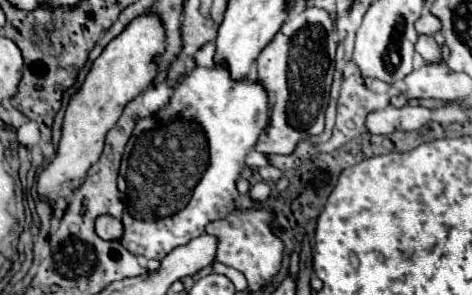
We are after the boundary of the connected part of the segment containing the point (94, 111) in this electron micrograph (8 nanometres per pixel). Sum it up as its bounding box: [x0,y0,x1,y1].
[38,16,164,204]

